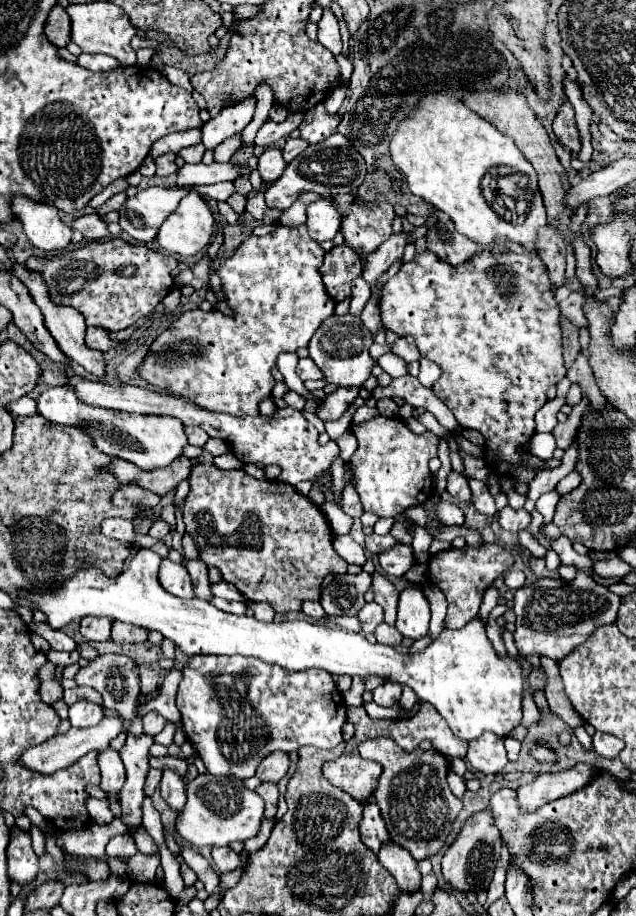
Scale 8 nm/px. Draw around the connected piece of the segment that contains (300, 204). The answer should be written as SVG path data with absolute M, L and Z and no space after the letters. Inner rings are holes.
M304 192L298 196L298 200L282 212L282 218L280 218L280 224L288 224L288 226L298 226L298 224L304 224L306 222L306 206L314 200L318 200L320 194L316 192Z

